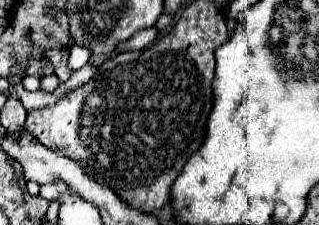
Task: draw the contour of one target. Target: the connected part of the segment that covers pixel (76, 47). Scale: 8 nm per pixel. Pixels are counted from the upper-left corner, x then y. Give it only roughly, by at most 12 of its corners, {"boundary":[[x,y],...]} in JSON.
{"boundary":[[81,43],[71,45],[69,67],[77,71],[91,59],[91,49]]}

